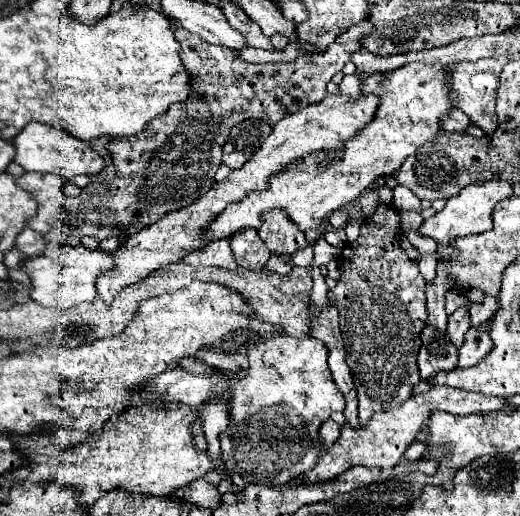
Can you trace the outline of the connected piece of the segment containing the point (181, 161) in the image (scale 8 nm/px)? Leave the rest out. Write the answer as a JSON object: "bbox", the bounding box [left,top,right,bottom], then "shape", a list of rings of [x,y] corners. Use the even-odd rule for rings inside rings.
{"bbox":[38,20,372,242],"shape":[[[172,20],[172,28],[176,34],[176,40],[180,42],[180,58],[184,62],[184,68],[188,68],[188,74],[192,76],[192,92],[188,94],[188,100],[172,104],[168,112],[162,116],[154,118],[148,128],[136,136],[120,136],[114,138],[108,148],[116,166],[116,178],[108,184],[88,184],[82,188],[80,196],[68,198],[62,192],[64,180],[56,174],[46,174],[40,176],[40,202],[38,208],[44,208],[46,204],[46,214],[52,216],[52,232],[62,232],[62,226],[56,224],[56,218],[64,216],[64,234],[70,236],[92,236],[96,242],[102,242],[104,238],[115,238],[124,240],[130,234],[140,232],[142,228],[158,222],[164,214],[178,210],[182,206],[192,204],[200,196],[204,196],[212,184],[214,184],[214,174],[216,168],[222,164],[222,146],[226,144],[226,138],[230,130],[248,118],[264,118],[268,124],[276,124],[284,116],[296,112],[296,108],[304,108],[308,104],[320,102],[326,96],[326,84],[332,80],[332,76],[344,68],[352,60],[352,52],[360,50],[360,40],[364,34],[372,32],[372,24],[368,20],[362,20],[360,24],[348,28],[342,32],[322,54],[312,54],[308,60],[300,56],[294,62],[276,62],[276,64],[248,64],[238,58],[234,58],[234,52],[230,48],[220,48],[214,44],[208,44],[200,40],[200,36],[192,36],[190,32],[184,32],[180,28],[180,22]]]}

